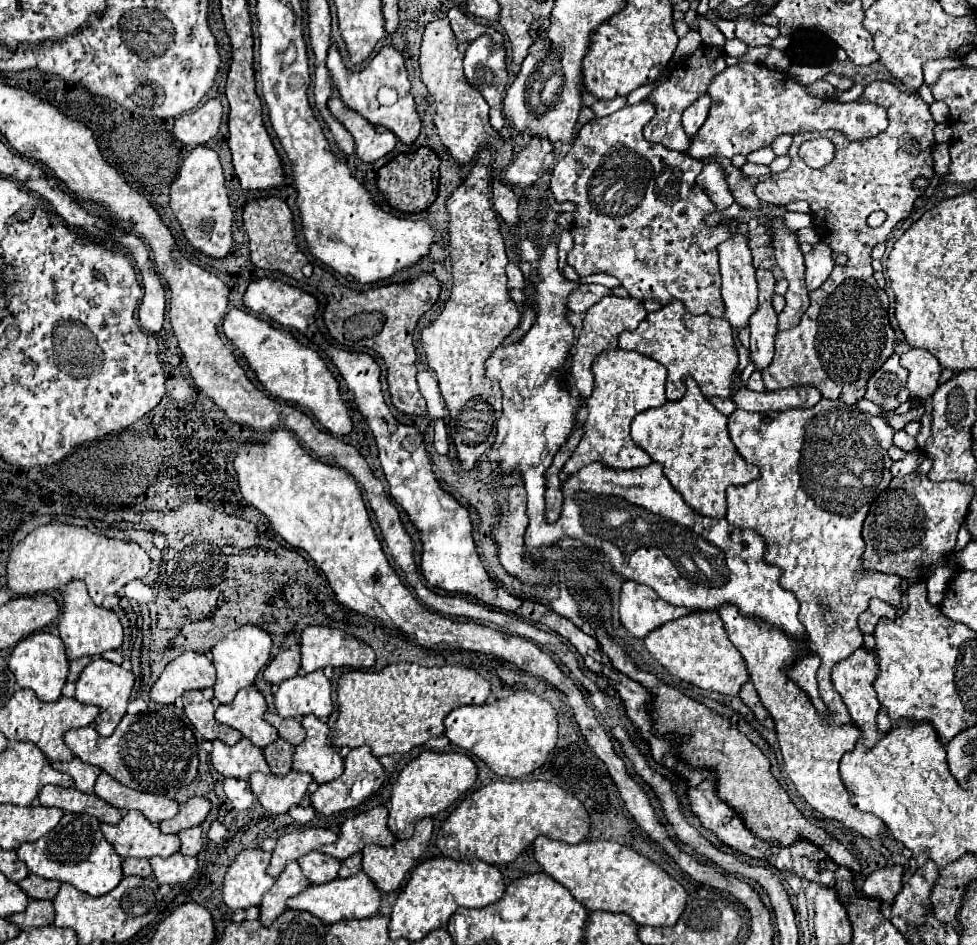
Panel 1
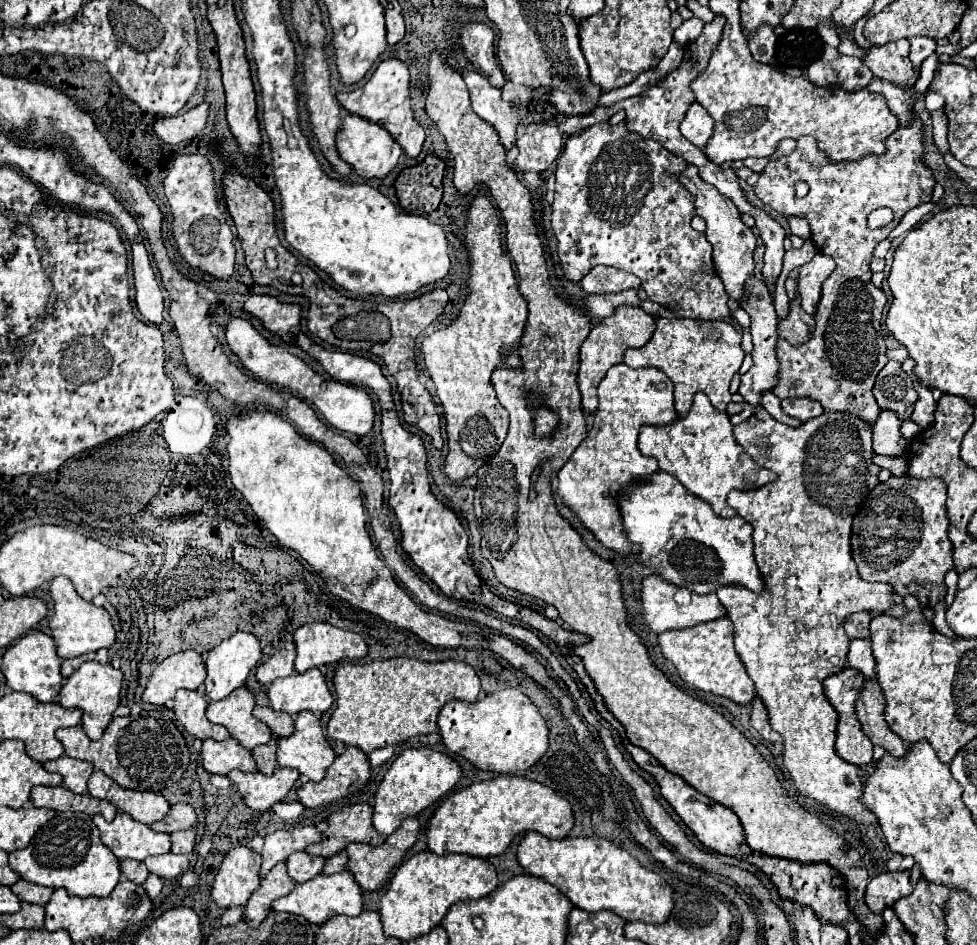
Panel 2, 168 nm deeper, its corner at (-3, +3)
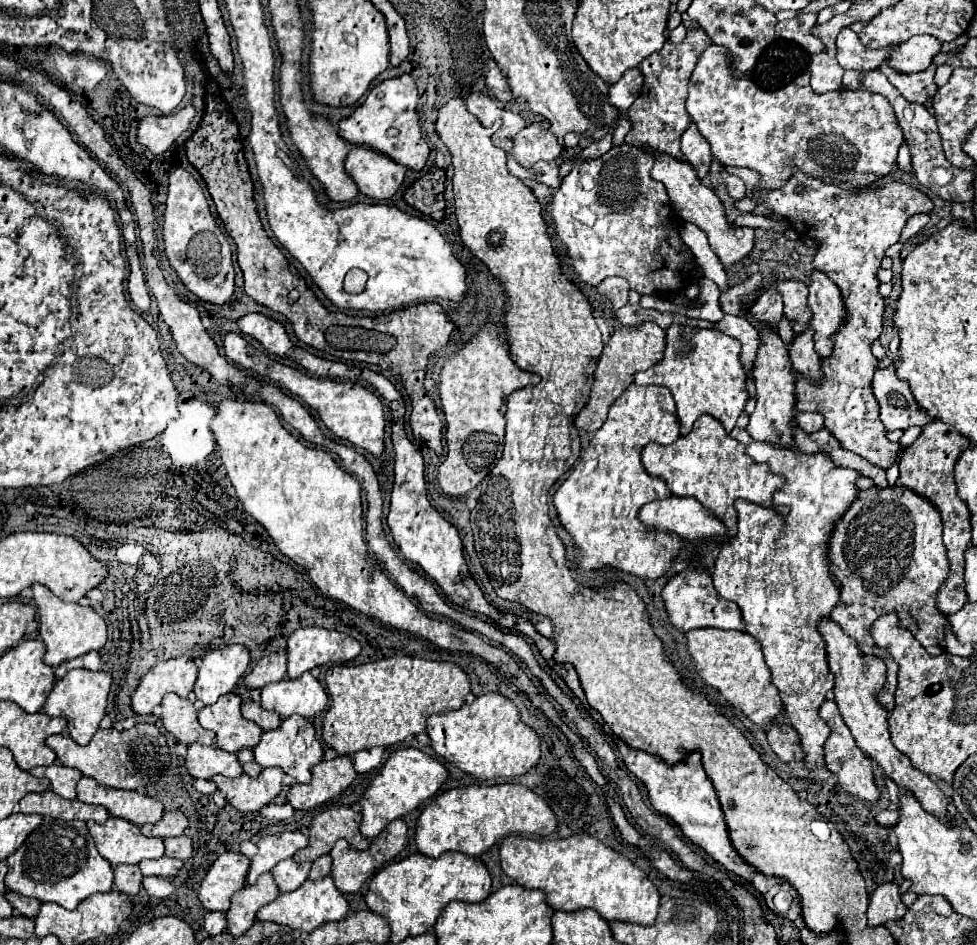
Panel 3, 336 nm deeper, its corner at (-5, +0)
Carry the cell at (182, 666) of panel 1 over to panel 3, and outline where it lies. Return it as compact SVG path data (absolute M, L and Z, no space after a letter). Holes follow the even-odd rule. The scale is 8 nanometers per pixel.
M174 657L154 665L132 695L132 709L138 715L144 715L152 713L168 693L188 697L188 693L194 689L196 675L198 669L190 657Z

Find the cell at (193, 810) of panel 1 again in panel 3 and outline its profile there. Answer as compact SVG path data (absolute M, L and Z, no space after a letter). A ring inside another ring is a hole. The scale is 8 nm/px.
M172 811L172 813L164 813L164 817L154 823L154 825L144 825L142 827L142 833L144 835L152 835L152 837L176 837L176 835L182 835L184 829L188 827L188 819L184 813L180 811Z

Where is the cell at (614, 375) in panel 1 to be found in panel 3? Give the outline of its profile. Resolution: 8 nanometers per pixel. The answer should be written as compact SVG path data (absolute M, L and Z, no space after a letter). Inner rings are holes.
M632 383L610 405L608 419L594 433L590 445L584 451L584 457L578 459L578 463L570 471L568 479L554 493L554 505L558 511L558 519L574 537L576 549L580 553L578 565L584 571L612 567L612 569L620 569L620 571L638 575L642 579L656 579L670 567L672 559L680 553L682 541L678 541L678 535L650 531L638 519L638 511L644 503L650 503L654 499L664 499L670 495L670 489L666 487L666 483L660 477L652 477L646 473L646 469L642 467L642 461L640 461L640 451L650 441L670 445L678 439L678 435L680 435L680 423L676 417L676 403L672 399L672 393L662 385L638 387L636 383Z

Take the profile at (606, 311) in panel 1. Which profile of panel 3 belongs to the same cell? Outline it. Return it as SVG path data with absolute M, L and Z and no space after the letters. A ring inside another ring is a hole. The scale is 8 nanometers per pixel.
M644 321L636 327L618 327L610 335L608 343L602 349L602 355L596 361L596 369L592 375L594 381L592 381L592 389L590 389L590 399L586 401L586 405L574 419L574 425L578 429L586 429L588 433L594 433L602 427L602 423L606 421L608 407L634 381L634 373L646 371L648 367L658 363L658 359L664 353L664 337L666 337L664 329L660 329L656 323L650 323L650 321Z

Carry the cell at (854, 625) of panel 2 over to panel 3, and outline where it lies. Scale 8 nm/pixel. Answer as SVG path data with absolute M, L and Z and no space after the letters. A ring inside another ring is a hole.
M896 485L896 487L884 487L884 489L874 487L868 491L860 491L858 499L850 505L850 511L846 511L846 515L838 521L838 531L834 533L834 539L830 541L830 559L838 567L834 573L842 585L842 603L834 609L832 619L842 627L842 631L848 637L852 637L858 643L858 649L864 655L884 657L888 679L886 679L886 687L884 687L880 699L882 699L882 705L890 711L894 707L892 699L894 699L894 691L896 691L898 665L894 661L890 661L884 651L878 651L878 647L874 645L872 635L870 635L870 625L880 615L896 611L900 615L902 627L910 629L914 633L914 637L922 643L922 647L926 651L930 651L930 655L940 655L946 649L946 641L944 641L946 615L942 615L942 611L936 605L938 589L946 581L948 569L950 569L948 553L942 543L940 511L934 503L930 503L930 499L918 495L916 491L912 491L908 487Z

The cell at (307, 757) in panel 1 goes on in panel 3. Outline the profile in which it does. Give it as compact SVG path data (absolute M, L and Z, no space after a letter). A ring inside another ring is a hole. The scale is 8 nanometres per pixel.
M292 715L286 717L278 729L266 731L262 735L260 743L254 747L254 755L262 767L280 767L286 775L294 777L298 783L310 783L312 781L310 769L324 759L324 749L316 737L312 721L308 721L302 715Z

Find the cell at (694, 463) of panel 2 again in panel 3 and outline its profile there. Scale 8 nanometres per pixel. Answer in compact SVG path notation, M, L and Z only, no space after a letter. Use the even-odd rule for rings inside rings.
M700 415L688 435L680 435L672 445L648 443L642 449L642 463L650 475L662 477L672 495L696 497L704 507L712 509L728 525L728 535L736 531L734 501L746 499L764 507L772 507L772 495L784 485L784 477L774 475L770 467L756 463L744 451L744 445L732 439L722 423L712 415Z

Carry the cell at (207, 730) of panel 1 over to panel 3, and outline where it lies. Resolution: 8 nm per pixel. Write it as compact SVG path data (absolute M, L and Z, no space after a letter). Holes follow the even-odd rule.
M170 693L162 699L162 723L168 733L172 733L180 743L202 743L212 745L216 741L214 731L204 729L198 723L198 709L190 699L182 699L176 693Z

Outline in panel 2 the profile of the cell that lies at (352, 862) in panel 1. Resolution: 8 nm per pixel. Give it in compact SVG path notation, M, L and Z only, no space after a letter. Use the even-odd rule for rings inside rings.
M336 852L334 856L326 858L326 864L322 868L322 874L334 874L334 872L342 872L346 868L346 862L348 862L348 856L346 852Z

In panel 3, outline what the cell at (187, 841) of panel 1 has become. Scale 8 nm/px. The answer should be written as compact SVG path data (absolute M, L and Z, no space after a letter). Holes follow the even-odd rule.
M186 835L168 837L168 839L164 841L164 845L166 845L166 855L168 855L168 857L176 857L176 859L186 861L186 859L192 855L192 841L190 841L190 837L186 837Z

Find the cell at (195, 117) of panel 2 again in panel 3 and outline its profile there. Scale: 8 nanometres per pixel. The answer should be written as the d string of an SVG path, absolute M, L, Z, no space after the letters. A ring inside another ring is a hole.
M186 105L176 115L172 113L162 117L146 117L138 125L138 141L152 153L164 153L190 127L194 115L194 107Z

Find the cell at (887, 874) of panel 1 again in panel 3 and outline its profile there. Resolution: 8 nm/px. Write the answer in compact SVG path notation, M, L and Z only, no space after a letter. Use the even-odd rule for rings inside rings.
M890 881L890 883L880 885L872 893L866 915L868 915L868 923L872 927L876 927L876 925L884 925L890 919L902 919L902 915L906 911L908 911L908 907L902 903L898 883Z

